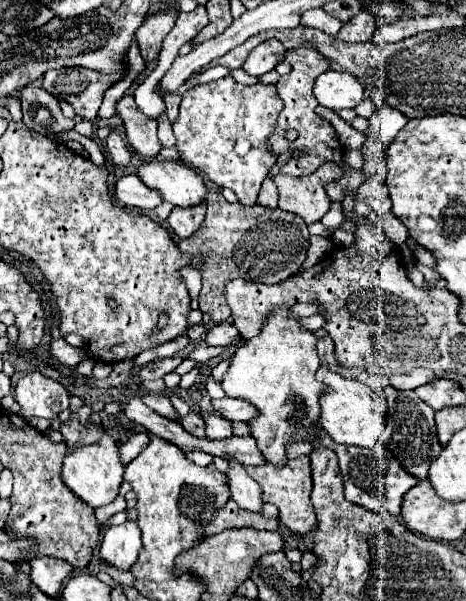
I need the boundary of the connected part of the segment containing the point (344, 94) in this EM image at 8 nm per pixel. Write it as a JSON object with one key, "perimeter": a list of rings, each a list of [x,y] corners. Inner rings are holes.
{"perimeter":[[[327,70],[315,80],[313,94],[321,106],[337,112],[363,102],[363,84],[349,72]]]}

